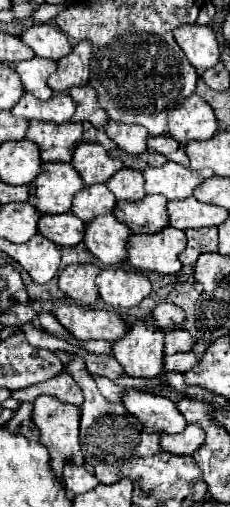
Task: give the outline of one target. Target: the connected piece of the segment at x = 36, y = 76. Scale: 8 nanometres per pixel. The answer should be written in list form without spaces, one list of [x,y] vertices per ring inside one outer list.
[[[34,56],[32,60],[16,64],[16,72],[24,84],[24,90],[32,92],[40,100],[48,100],[54,94],[46,84],[48,76],[54,70],[56,70],[56,62],[48,58],[40,58],[40,56]]]

